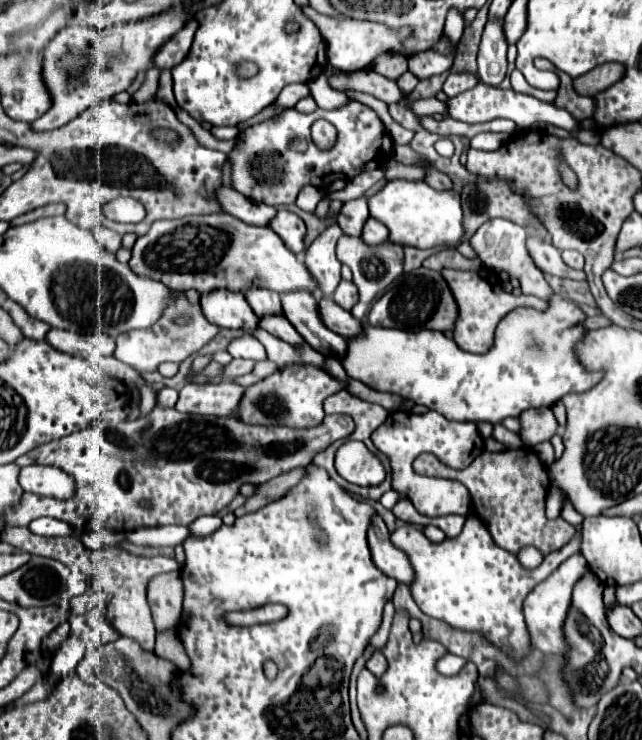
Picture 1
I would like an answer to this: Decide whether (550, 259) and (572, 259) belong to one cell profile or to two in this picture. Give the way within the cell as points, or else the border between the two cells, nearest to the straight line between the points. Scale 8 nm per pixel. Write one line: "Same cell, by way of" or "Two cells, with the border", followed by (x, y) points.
Two cells, with the border (561, 252), (562, 261), (564, 261), (564, 263), (569, 268), (575, 269), (579, 272), (582, 271)

